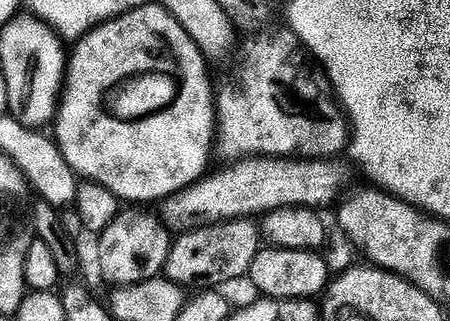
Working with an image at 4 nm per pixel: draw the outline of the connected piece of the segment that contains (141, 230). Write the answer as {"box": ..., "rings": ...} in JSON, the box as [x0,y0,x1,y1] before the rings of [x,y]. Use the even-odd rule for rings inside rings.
{"box":[98,209,173,289],"rings":[[[127,209],[111,222],[98,236],[99,239],[99,271],[107,283],[112,283],[112,288],[122,289],[132,287],[138,283],[144,283],[150,279],[157,279],[163,275],[163,267],[167,264],[167,258],[171,252],[173,242],[172,234],[167,231],[158,218],[141,215],[140,210]]]}

